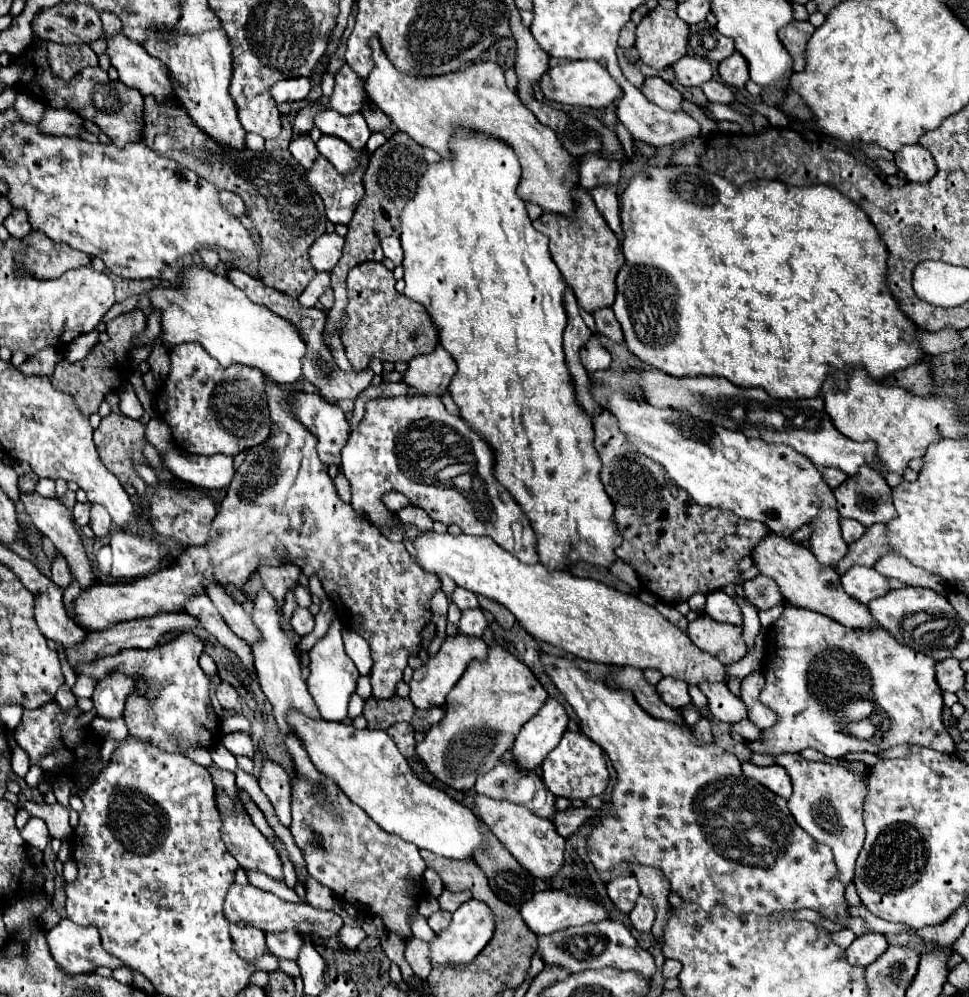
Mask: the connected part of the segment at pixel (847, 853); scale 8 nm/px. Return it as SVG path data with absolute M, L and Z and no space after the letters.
M779 754L775 756L775 762L787 770L793 782L789 810L795 822L817 842L823 842L833 850L835 864L839 868L839 880L849 884L853 880L855 860L865 840L863 800L867 796L867 778L871 770L865 768L863 772L855 774L843 764L813 762L805 760L801 754Z

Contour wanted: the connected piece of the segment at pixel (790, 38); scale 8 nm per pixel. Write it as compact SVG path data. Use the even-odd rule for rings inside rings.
M793 20L793 24L787 24L785 28L781 28L781 32L777 32L781 36L781 42L785 44L785 50L793 56L793 66L795 72L801 72L805 68L805 46L807 40L813 34L813 24L811 22L797 22Z

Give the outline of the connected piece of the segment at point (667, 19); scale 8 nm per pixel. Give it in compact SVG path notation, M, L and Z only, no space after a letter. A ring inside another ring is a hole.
M653 8L637 26L639 60L651 68L667 68L687 54L689 26L675 10Z

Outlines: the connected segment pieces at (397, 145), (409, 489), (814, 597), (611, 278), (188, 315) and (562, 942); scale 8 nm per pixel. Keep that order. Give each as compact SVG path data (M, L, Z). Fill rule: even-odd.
M395 132L393 138L389 138L381 148L377 148L371 154L369 168L365 170L365 176L363 176L365 196L363 196L361 204L357 206L355 216L349 224L343 256L337 262L337 266L331 270L331 288L335 292L335 306L327 316L327 326L325 326L327 330L331 330L331 328L341 330L341 326L343 326L343 314L345 314L345 306L347 306L347 290L345 290L347 272L351 268L355 268L357 264L363 264L369 260L381 262L383 250L381 250L379 238L401 234L401 230L399 230L401 210L405 208L409 198L415 196L417 184L419 184L421 176L425 174L425 168L427 168L427 162L423 158L423 148L417 142L413 142L405 132Z
M397 396L397 398L375 398L367 404L365 416L359 426L351 432L349 442L341 450L343 472L351 482L353 510L379 526L383 536L391 542L401 542L401 532L389 526L389 512L381 502L381 496L389 490L403 492L413 506L423 508L431 520L443 522L445 526L457 524L465 534L479 534L493 538L501 548L517 556L525 564L537 564L539 556L535 550L535 534L531 530L529 520L521 512L519 504L511 498L511 494L495 480L493 476L493 450L489 444L473 432L459 416L453 416L445 410L439 396ZM461 474L461 492L453 484L455 476Z
M765 534L761 538L761 542L755 546L755 550L751 552L751 558L753 558L753 564L759 570L759 574L777 582L787 604L807 608L813 612L821 612L849 628L877 628L879 626L879 624L875 624L869 608L863 606L861 602L853 600L843 590L843 586L839 582L839 574L833 568L821 566L817 562L817 558L813 556L813 552L809 548L805 548L803 544L793 542L791 538L779 538L773 534Z
M577 188L577 192L573 190L573 196L577 202L577 220L571 222L559 214L541 214L541 218L533 222L533 228L549 238L553 262L577 296L579 306L593 314L599 308L611 306L615 300L615 276L623 266L623 252L617 236L597 212L589 192L585 188Z
M197 264L183 266L181 284L177 288L153 288L149 290L149 300L151 308L161 312L163 346L169 348L197 340L221 366L255 366L275 384L295 384L303 380L301 358L307 348L297 328L271 310L251 302L225 276Z
M603 920L597 924L583 924L573 926L561 932L553 932L549 936L537 936L537 952L545 966L559 966L567 972L581 972L581 970L599 970L605 966L617 968L617 970L635 970L641 972L647 978L653 978L655 964L649 952L641 950L631 932L621 924L613 920Z

